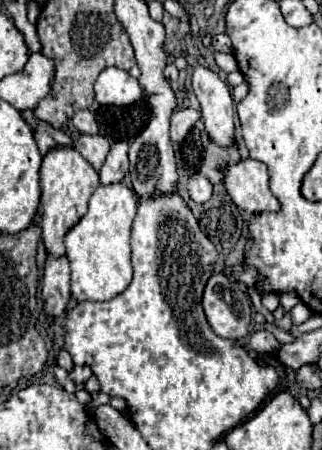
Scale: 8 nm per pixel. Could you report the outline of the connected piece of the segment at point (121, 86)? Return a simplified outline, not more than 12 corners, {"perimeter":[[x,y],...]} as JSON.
{"perimeter":[[106,68],[94,84],[104,106],[128,106],[140,100],[136,78]]}

